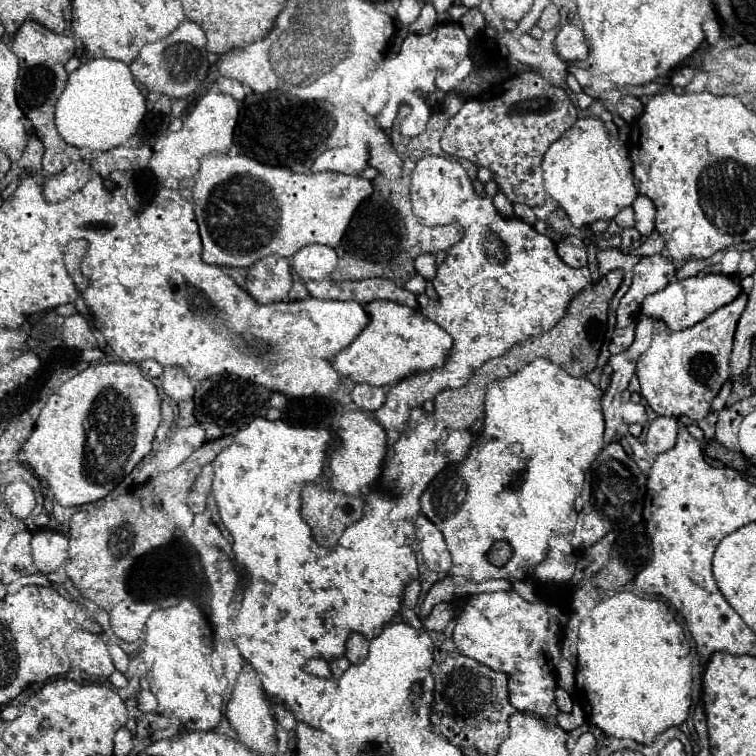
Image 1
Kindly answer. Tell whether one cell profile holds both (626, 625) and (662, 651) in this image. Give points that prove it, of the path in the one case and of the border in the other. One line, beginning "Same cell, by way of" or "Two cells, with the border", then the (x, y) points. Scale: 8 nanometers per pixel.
Same cell, by way of (658, 651)

